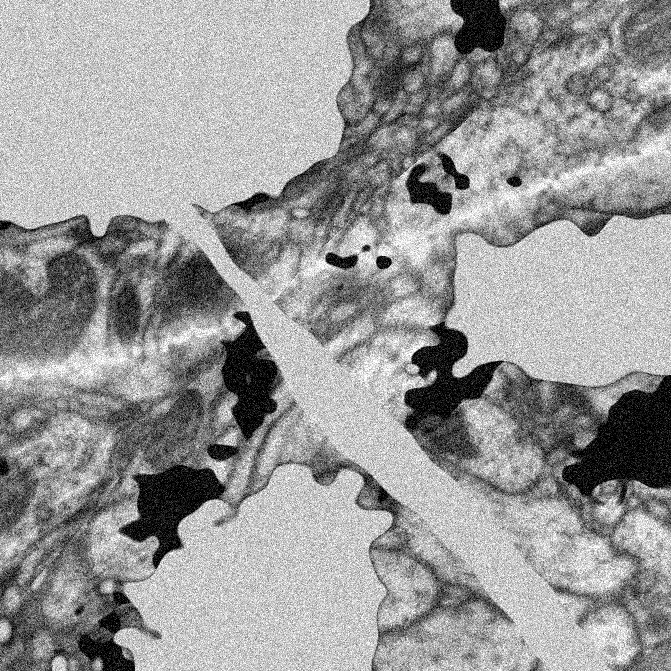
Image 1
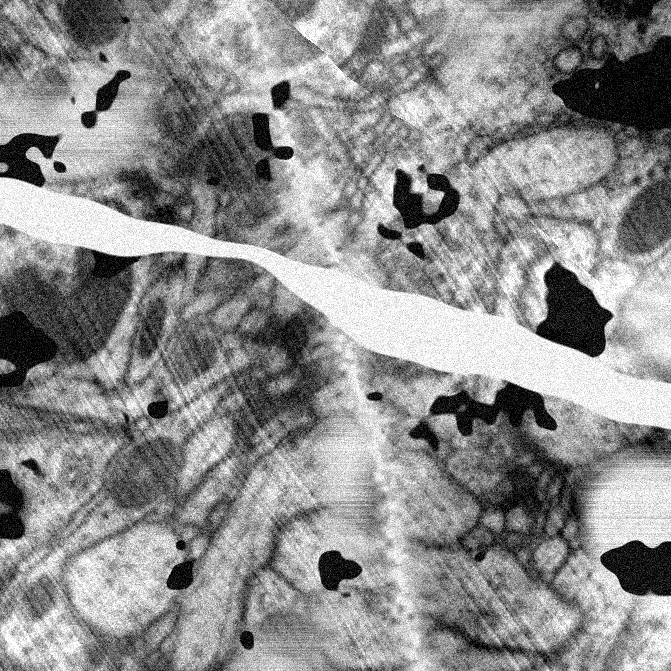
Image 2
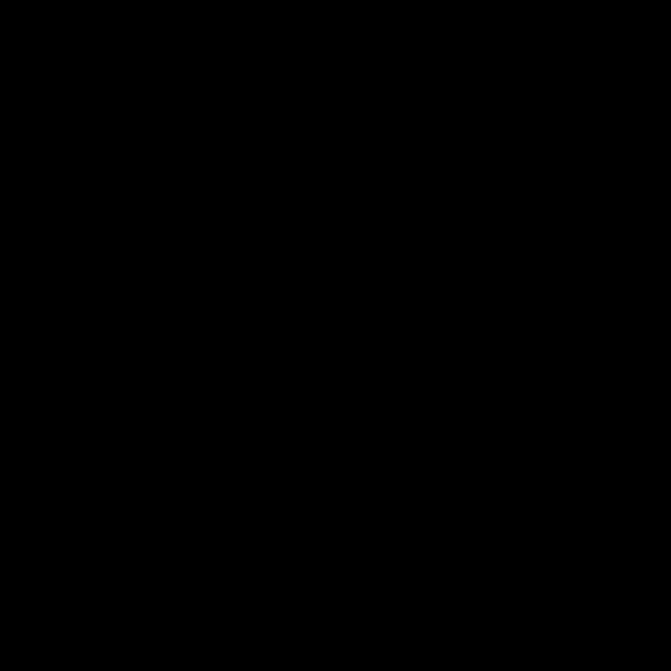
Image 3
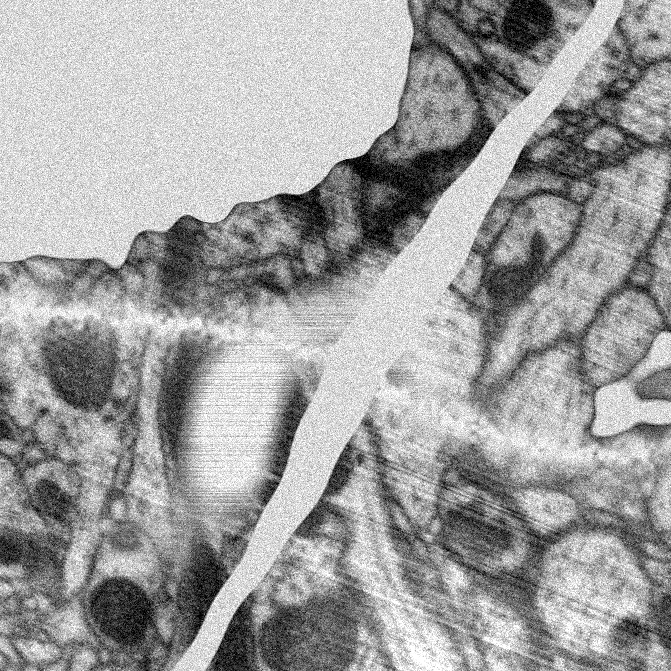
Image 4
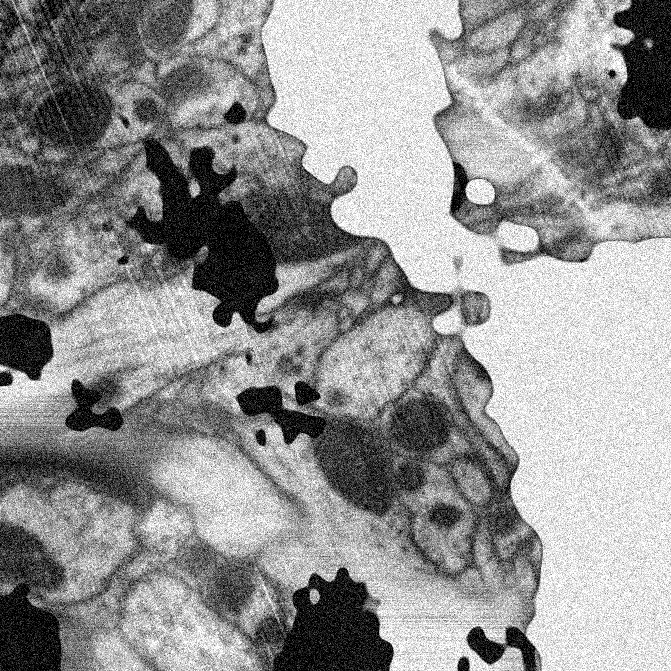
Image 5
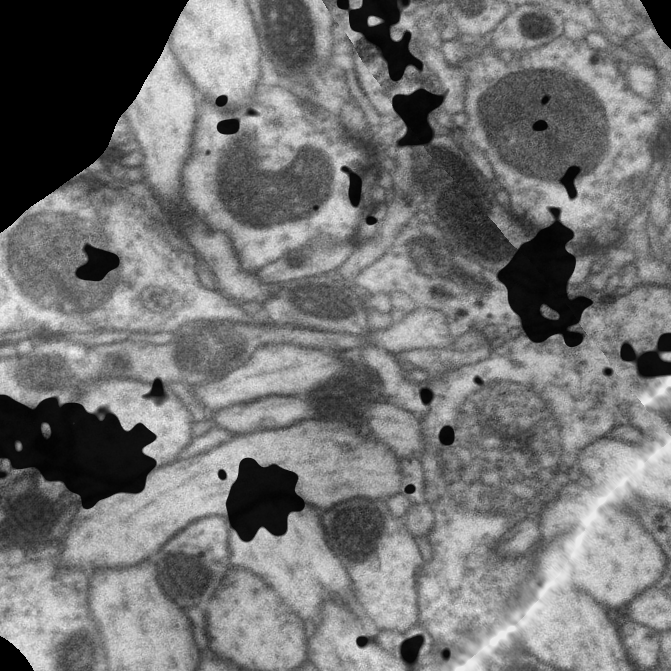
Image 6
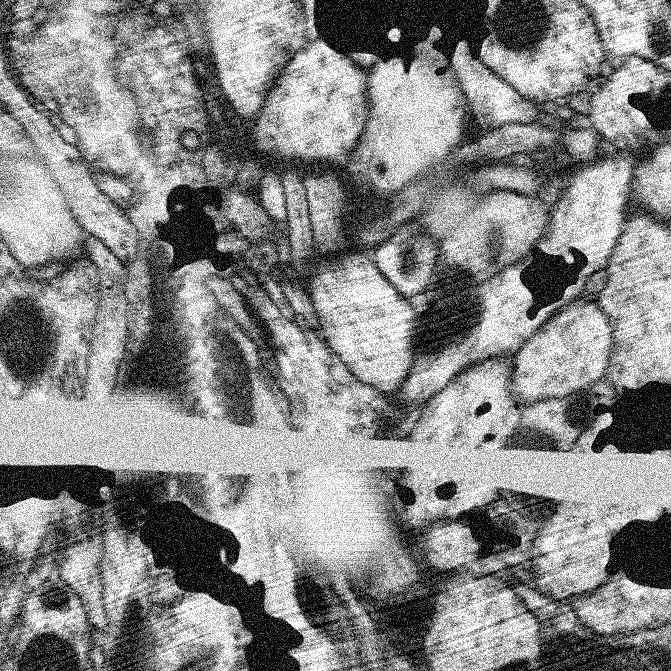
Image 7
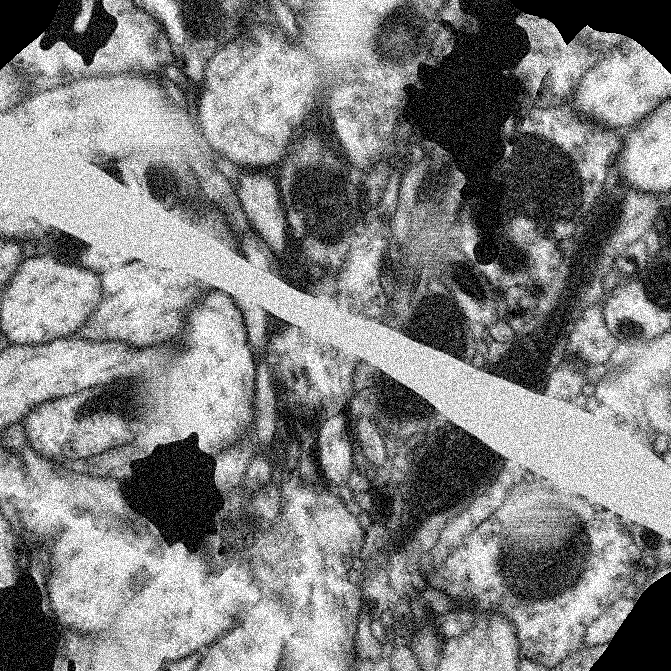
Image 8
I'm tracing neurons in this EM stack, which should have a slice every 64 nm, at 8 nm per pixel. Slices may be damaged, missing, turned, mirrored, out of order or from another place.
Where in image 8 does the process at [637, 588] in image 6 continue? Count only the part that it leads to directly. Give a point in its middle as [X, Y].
[169, 626]

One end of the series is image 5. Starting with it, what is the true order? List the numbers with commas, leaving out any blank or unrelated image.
5, 7, 4, 8, 1, 2, 6

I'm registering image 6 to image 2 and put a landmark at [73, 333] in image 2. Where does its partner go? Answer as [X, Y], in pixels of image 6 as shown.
[252, 199]

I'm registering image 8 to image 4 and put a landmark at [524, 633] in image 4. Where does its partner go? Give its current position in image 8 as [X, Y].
[344, 89]

